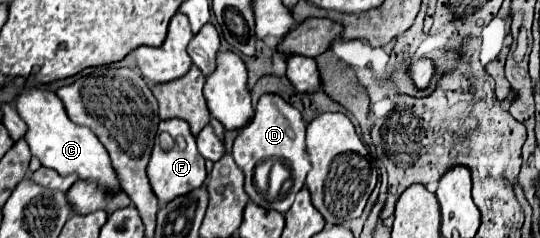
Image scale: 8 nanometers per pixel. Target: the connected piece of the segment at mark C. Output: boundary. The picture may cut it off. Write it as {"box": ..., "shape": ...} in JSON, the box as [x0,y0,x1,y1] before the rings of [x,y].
{"box":[16,83,120,191],"shape":[[[24,83],[22,95],[18,95],[16,99],[16,111],[20,119],[28,125],[26,143],[30,147],[30,153],[38,157],[44,167],[54,169],[58,175],[78,173],[80,179],[96,179],[108,191],[120,189],[108,153],[104,151],[96,135],[88,131],[88,127],[80,127],[68,119],[68,115],[64,113],[64,105],[56,97],[56,93],[42,91],[30,83]]]}

